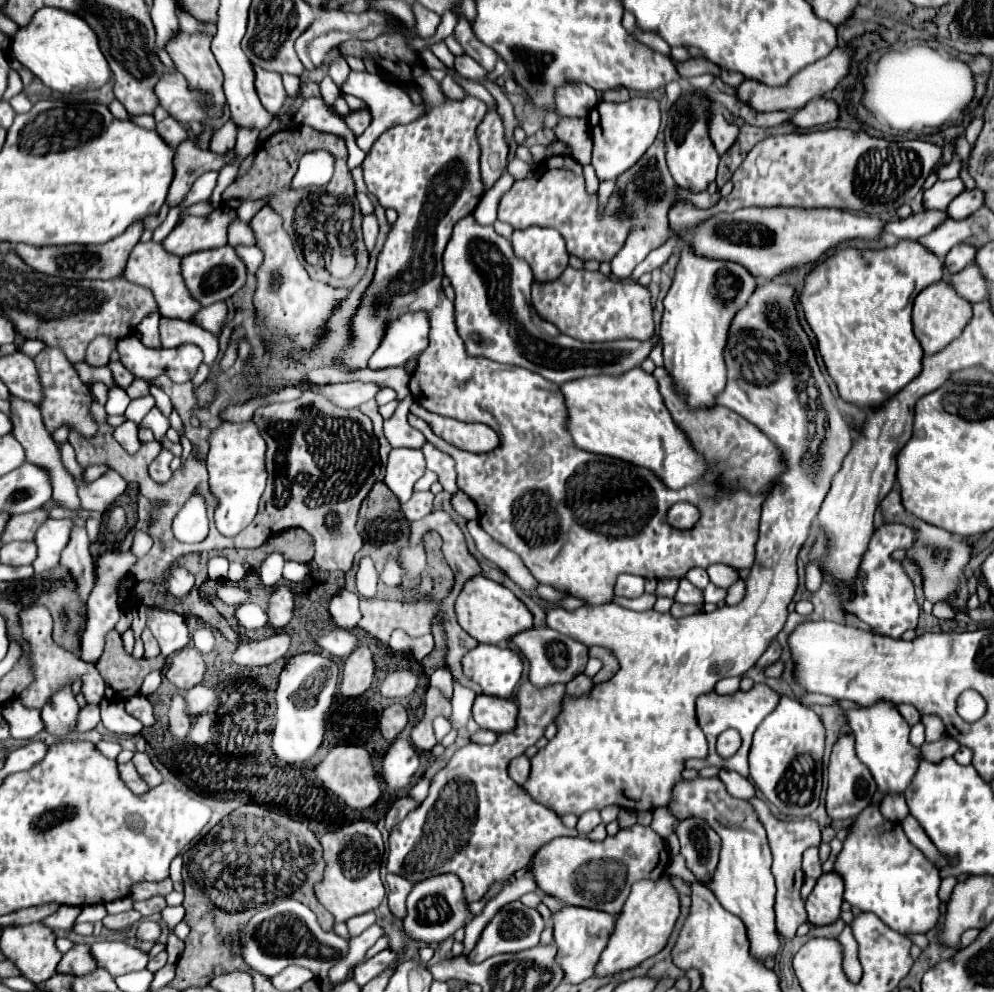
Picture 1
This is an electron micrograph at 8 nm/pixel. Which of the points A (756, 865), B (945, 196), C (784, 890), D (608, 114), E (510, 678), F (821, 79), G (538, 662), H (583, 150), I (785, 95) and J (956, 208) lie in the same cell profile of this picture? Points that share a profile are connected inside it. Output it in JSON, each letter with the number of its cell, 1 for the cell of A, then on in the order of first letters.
{"A":1,"B":2,"C":3,"D":4,"E":5,"F":6,"G":7,"H":8,"I":6,"J":9}

